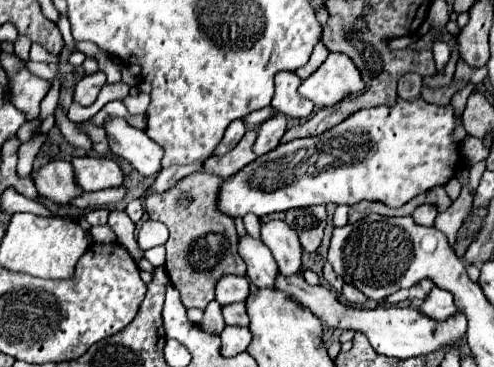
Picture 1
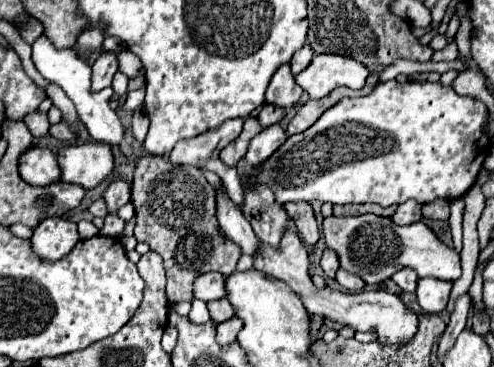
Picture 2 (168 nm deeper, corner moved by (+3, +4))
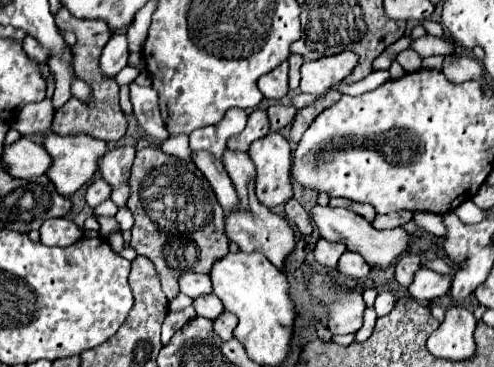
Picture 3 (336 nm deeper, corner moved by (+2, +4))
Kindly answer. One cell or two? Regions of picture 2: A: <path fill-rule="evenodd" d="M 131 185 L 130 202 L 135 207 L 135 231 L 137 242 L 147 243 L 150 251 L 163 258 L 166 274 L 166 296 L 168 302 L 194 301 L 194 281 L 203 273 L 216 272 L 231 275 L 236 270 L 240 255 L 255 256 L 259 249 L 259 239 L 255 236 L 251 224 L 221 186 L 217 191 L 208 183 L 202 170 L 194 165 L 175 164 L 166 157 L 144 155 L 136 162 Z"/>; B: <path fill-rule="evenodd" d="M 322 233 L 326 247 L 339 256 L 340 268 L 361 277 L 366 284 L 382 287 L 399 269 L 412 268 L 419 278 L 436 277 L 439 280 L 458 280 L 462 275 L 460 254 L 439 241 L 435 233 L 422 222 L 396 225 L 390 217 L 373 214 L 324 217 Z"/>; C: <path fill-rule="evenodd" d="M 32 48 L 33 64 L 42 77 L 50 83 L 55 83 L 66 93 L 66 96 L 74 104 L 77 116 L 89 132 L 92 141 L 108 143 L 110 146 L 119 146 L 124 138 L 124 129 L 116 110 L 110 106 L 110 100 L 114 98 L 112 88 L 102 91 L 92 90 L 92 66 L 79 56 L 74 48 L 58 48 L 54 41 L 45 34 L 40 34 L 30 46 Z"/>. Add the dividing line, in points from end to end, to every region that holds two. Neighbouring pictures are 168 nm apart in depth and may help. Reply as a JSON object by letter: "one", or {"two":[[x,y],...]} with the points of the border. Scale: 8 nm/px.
{"A":{"two":[[216,191],[216,221],[221,231],[238,246],[242,253]]},"B":"one","C":"one"}

